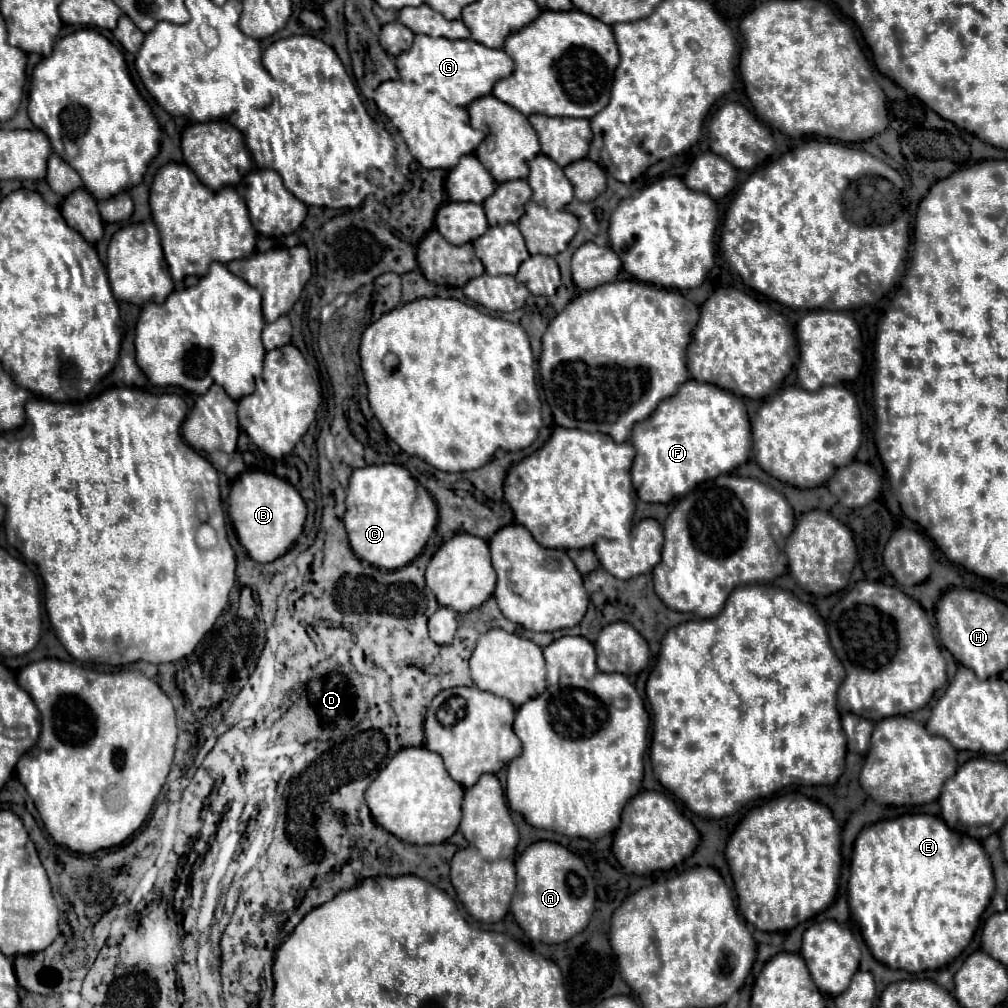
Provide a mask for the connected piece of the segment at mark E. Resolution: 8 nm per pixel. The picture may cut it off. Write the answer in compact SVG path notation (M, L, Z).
M911 813L877 821L855 839L849 909L873 957L891 969L919 973L951 963L971 941L993 891L993 869L983 845L953 833L941 817Z

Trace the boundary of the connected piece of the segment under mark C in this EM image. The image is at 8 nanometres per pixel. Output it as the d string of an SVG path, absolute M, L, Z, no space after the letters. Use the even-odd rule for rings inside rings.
M367 465L351 475L343 523L355 555L379 569L391 571L411 563L421 553L437 525L437 505L405 467Z

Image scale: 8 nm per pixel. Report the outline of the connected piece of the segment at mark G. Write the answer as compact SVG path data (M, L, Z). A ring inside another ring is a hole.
M415 35L411 51L405 51L401 57L397 57L397 71L405 81L439 93L447 103L467 107L477 97L489 95L499 79L513 73L513 59L503 49L489 49L473 39L451 41L445 37Z

